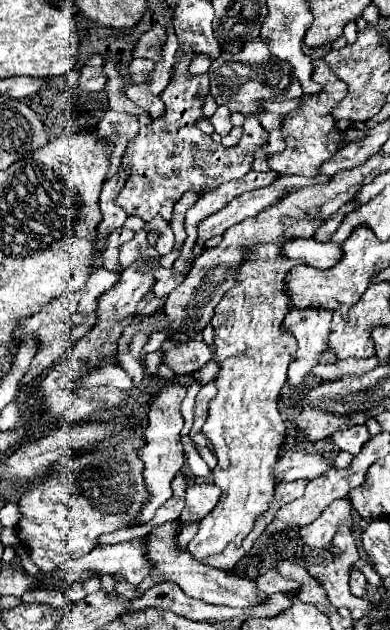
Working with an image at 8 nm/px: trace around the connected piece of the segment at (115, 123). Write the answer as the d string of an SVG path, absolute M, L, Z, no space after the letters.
M112 109L104 111L102 121L96 125L96 133L100 139L108 139L114 143L114 153L110 157L110 171L108 177L114 175L120 167L122 161L122 153L126 151L126 145L130 143L130 139L134 139L134 135L138 133L138 117L130 115L130 113L118 113Z

